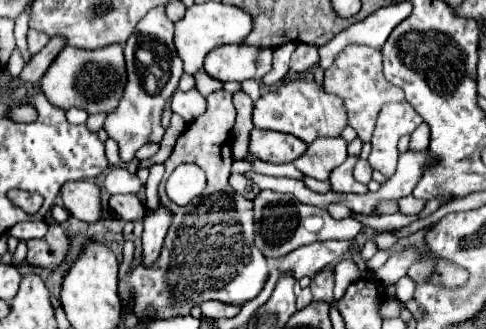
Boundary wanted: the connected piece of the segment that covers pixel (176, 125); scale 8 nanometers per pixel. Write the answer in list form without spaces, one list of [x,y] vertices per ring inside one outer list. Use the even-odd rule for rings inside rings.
[[[173,114],[169,127],[166,129],[159,151],[150,159],[139,163],[139,168],[150,167],[153,164],[163,164],[171,155],[178,137],[183,133],[187,123],[178,114]]]

